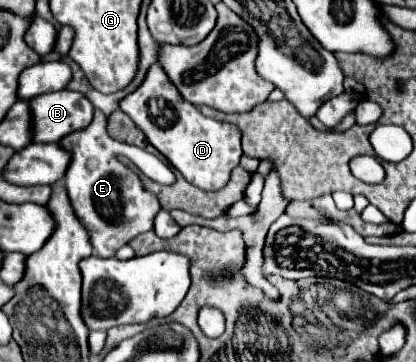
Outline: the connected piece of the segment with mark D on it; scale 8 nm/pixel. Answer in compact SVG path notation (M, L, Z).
M159 63L149 69L141 87L121 101L121 109L145 133L147 141L199 189L217 191L225 187L231 171L239 165L243 151L237 127L233 123L205 117L193 103L185 101Z

